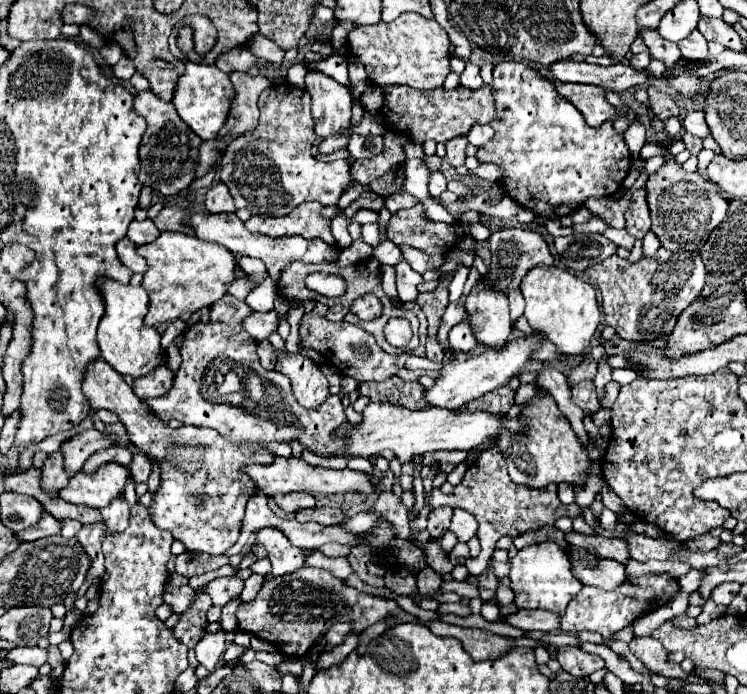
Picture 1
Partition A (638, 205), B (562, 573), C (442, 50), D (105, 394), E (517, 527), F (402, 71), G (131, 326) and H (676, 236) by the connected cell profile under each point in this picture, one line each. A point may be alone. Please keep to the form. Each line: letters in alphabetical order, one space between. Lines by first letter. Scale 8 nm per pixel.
A
B
C F
D
E
G
H

